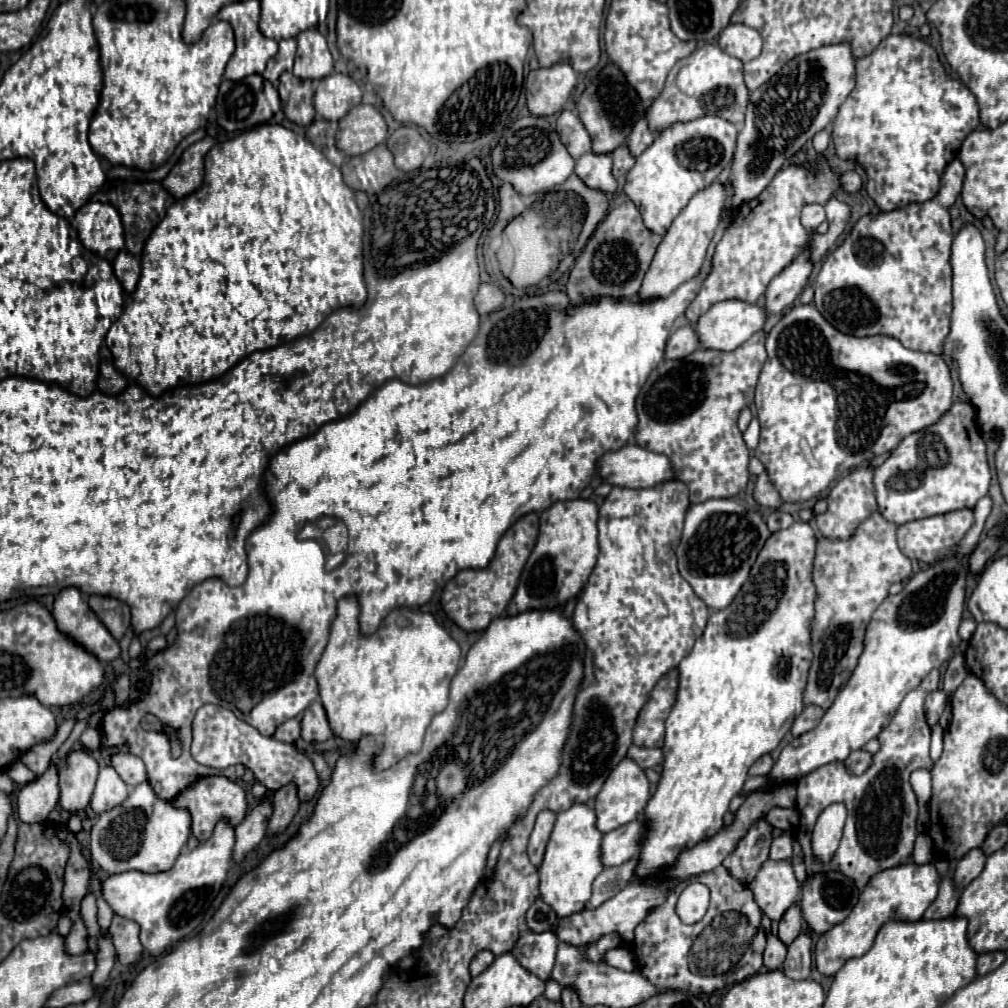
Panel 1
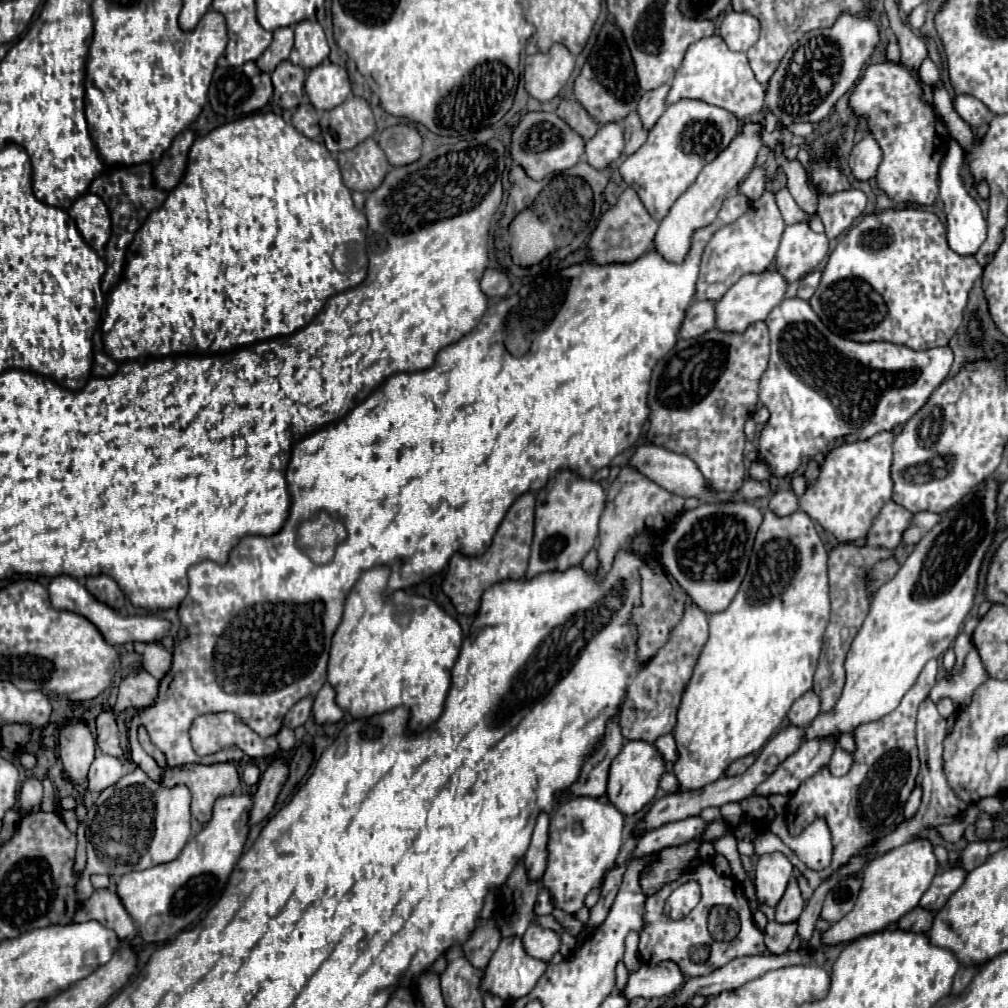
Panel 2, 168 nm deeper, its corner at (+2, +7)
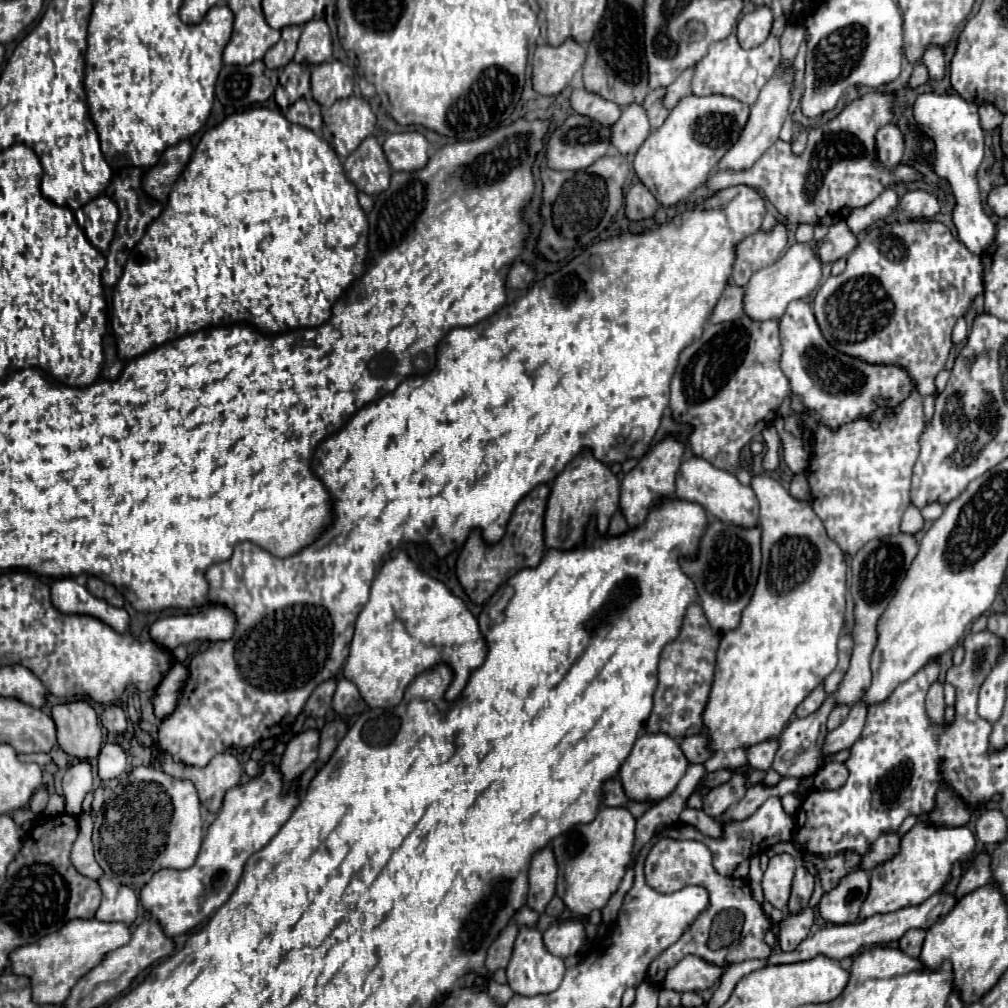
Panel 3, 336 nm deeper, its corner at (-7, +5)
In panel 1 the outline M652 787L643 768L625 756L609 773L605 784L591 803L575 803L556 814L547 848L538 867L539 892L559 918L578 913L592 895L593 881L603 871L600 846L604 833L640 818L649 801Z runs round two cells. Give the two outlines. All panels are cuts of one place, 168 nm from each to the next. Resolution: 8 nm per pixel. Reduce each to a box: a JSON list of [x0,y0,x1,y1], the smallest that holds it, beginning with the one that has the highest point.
[[592,756,651,834],[538,803,603,918]]

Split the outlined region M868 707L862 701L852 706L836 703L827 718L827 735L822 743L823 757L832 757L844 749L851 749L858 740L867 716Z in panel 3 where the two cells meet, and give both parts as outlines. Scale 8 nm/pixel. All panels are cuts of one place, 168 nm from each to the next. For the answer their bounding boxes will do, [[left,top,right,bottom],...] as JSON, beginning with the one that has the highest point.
[[822,701,868,757],[827,703,851,731]]

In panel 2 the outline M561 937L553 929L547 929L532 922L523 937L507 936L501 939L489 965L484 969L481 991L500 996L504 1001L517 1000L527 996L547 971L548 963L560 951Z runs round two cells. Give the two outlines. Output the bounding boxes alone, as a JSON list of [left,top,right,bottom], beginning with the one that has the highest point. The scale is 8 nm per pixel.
[[522,922,561,963],[481,936,548,1002]]

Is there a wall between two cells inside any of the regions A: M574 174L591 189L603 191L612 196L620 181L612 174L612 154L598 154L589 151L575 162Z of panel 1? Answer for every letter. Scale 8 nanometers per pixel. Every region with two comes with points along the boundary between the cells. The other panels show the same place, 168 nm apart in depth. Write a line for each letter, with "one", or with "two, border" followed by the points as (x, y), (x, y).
A: one

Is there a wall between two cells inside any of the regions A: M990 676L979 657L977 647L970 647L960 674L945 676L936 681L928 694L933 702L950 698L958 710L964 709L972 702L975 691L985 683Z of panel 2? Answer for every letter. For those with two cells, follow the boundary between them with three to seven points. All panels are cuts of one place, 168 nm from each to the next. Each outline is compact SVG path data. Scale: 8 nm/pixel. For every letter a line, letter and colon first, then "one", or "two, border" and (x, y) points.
A: one

